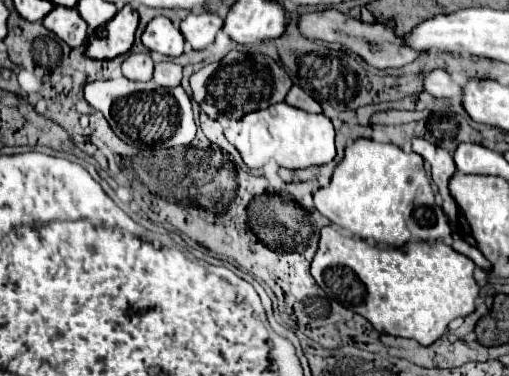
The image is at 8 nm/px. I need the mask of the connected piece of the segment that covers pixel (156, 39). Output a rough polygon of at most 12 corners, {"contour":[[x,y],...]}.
{"contour":[[165,16],[153,18],[141,36],[145,48],[183,54],[183,36]]}

